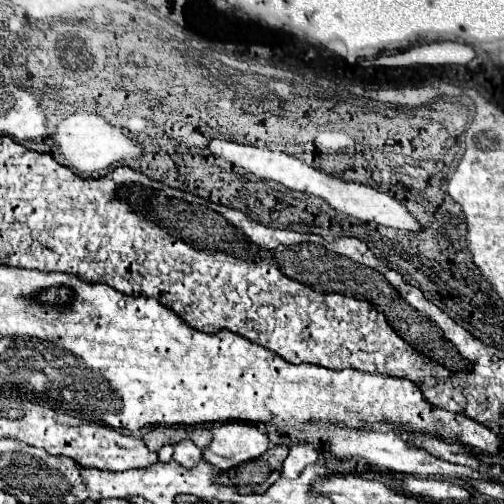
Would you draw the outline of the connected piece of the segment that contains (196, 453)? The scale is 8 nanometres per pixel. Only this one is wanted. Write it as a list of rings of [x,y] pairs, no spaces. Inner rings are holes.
[[[181,441],[181,443],[173,445],[173,447],[175,447],[173,459],[175,459],[179,465],[187,467],[187,469],[193,467],[193,465],[197,465],[197,463],[203,459],[201,449],[199,449],[193,441]]]

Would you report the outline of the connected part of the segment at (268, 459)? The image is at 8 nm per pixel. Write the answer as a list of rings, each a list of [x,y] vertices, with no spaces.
[[[273,445],[273,447],[269,447],[269,449],[265,451],[265,455],[261,457],[261,461],[265,461],[267,465],[271,465],[271,469],[273,469],[271,477],[267,479],[267,485],[275,483],[275,481],[281,477],[281,467],[283,467],[283,461],[285,461],[287,453],[289,453],[289,447],[287,447],[287,445]]]

